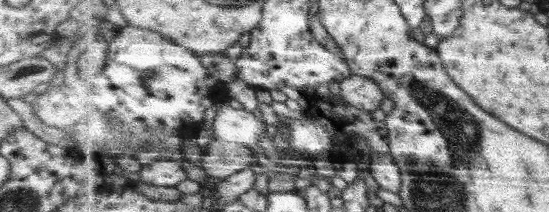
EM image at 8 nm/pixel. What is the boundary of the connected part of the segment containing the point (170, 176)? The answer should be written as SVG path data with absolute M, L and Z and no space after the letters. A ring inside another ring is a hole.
M158 159L143 166L141 181L161 187L177 187L190 179L188 171L174 159Z

